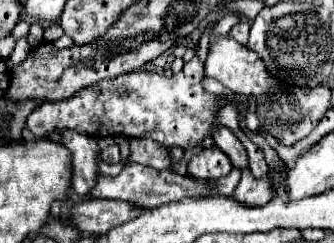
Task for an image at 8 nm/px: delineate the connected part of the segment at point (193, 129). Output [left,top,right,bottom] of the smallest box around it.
[27,54,223,148]

